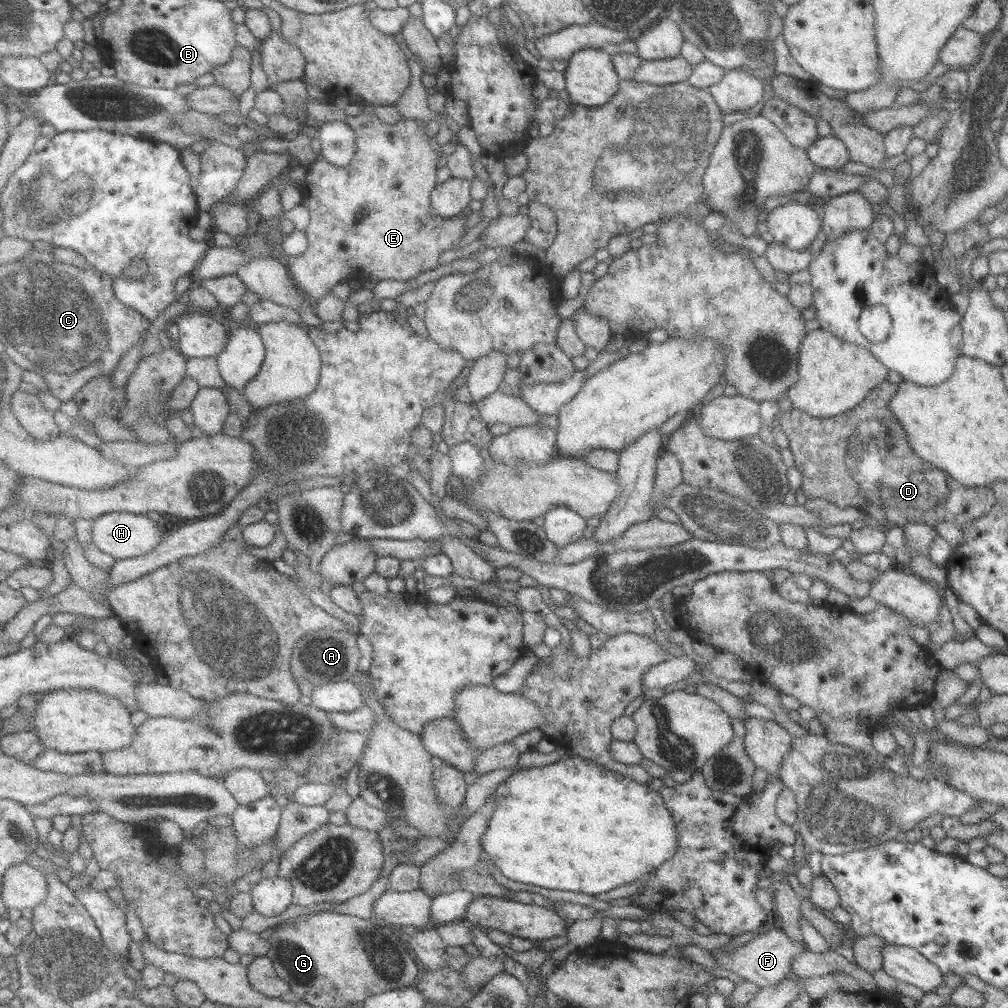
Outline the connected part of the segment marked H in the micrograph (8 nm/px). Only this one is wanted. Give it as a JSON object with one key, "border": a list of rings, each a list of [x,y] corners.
{"border":[[[110,512],[94,519],[91,544],[97,545],[103,552],[112,554],[115,558],[124,559],[151,552],[166,536],[164,528],[159,527],[157,522],[153,522],[146,514]]]}

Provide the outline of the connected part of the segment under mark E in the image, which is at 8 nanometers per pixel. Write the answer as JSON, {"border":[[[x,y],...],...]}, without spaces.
{"border":[[[327,95],[325,100],[318,100],[316,98],[308,98],[309,114],[315,120],[327,123],[329,121],[342,121],[353,128],[353,131],[357,133],[357,154],[355,154],[355,160],[346,167],[335,166],[328,163],[324,158],[319,159],[311,166],[309,166],[309,175],[305,179],[305,193],[301,202],[309,208],[311,211],[311,222],[308,226],[307,236],[309,237],[309,249],[307,252],[301,254],[301,256],[295,256],[289,258],[290,273],[293,276],[296,284],[299,288],[308,295],[312,300],[318,301],[325,295],[331,293],[331,290],[342,283],[343,280],[347,280],[349,274],[361,274],[366,276],[367,274],[375,275],[379,280],[400,280],[407,281],[410,278],[416,277],[419,273],[426,270],[435,270],[439,266],[439,258],[445,250],[457,249],[456,245],[461,236],[467,231],[467,217],[463,214],[454,217],[441,216],[432,203],[433,190],[438,186],[437,172],[439,172],[439,156],[437,156],[436,146],[432,138],[428,136],[427,127],[428,124],[425,121],[404,119],[401,123],[385,123],[381,122],[379,116],[375,116],[373,112],[374,105],[367,105],[365,110],[358,113],[353,110],[343,110],[332,102],[332,96]]]}

